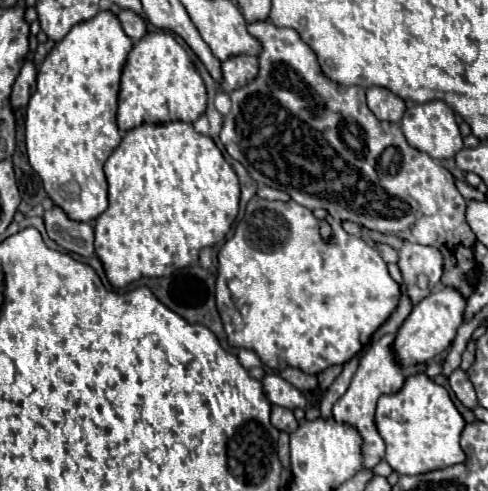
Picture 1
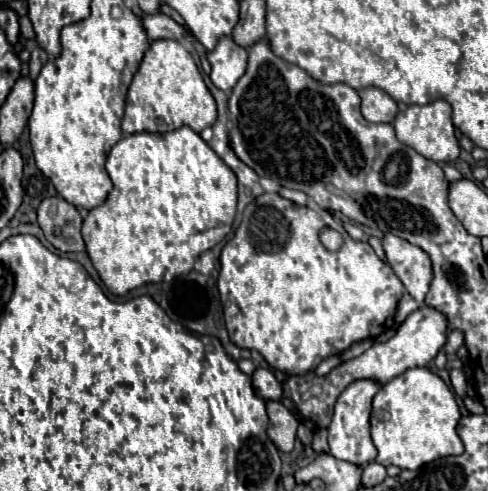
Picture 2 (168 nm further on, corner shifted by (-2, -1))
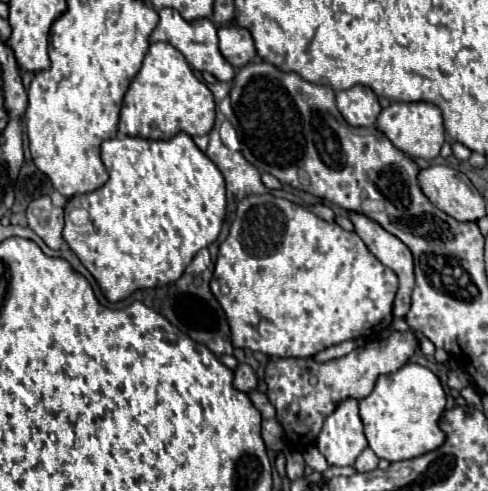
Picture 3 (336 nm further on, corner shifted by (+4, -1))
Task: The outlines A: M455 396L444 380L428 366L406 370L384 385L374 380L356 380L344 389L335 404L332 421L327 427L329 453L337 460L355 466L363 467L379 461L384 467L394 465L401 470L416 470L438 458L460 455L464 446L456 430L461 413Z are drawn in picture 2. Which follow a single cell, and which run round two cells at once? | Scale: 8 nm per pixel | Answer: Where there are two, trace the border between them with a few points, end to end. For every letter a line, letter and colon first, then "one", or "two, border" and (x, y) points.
A: two, border (380, 385), (373, 395), (368, 419), (370, 436), (376, 449), (375, 460)

